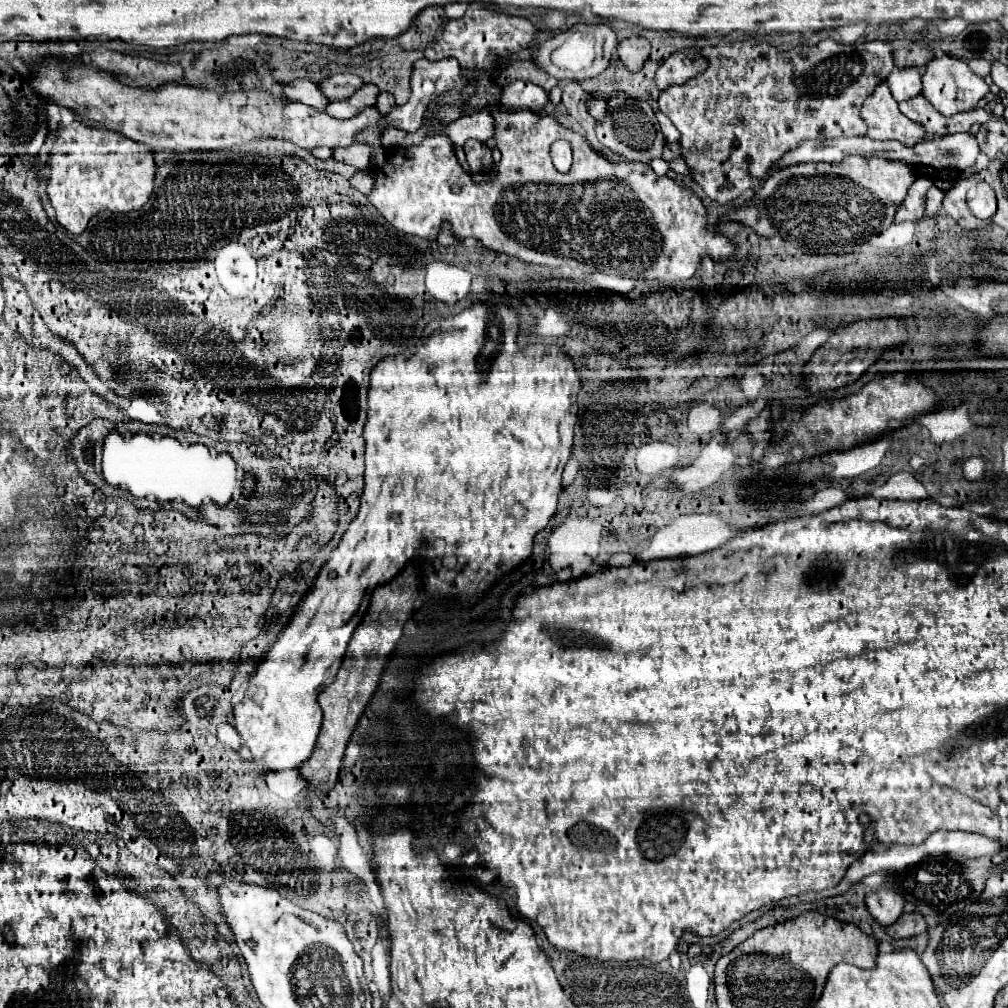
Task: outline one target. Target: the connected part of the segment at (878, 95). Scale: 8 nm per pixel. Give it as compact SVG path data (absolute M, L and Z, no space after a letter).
M886 82L878 84L862 106L862 118L868 124L868 136L872 140L898 140L906 146L914 146L926 138L922 124L906 118L898 110Z

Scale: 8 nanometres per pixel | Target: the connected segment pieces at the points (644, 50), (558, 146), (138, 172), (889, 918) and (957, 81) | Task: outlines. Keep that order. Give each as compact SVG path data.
M630 36L618 44L620 60L630 68L638 70L650 54L650 42L644 36Z
M568 140L554 142L550 148L550 156L552 156L554 166L560 172L570 172L570 168L572 168L572 146Z
M72 122L70 126L58 130L56 144L52 146L50 156L52 156L52 174L48 180L48 196L56 210L56 220L72 234L82 234L86 230L88 220L100 210L124 214L124 212L142 208L154 190L152 154L144 152L144 146L140 142L134 142L126 136L118 136L118 132L94 130L94 128L82 126L80 122Z
M894 890L870 892L870 894L866 894L864 902L866 902L866 908L872 914L872 918L882 926L894 924L894 920L898 920L898 916L902 914L902 908L904 908L904 898L900 894L896 894Z
M944 54L926 64L926 72L922 76L922 96L944 116L954 116L958 112L974 110L986 92L988 86L984 78L978 78L974 72L970 72L970 66L956 56Z

